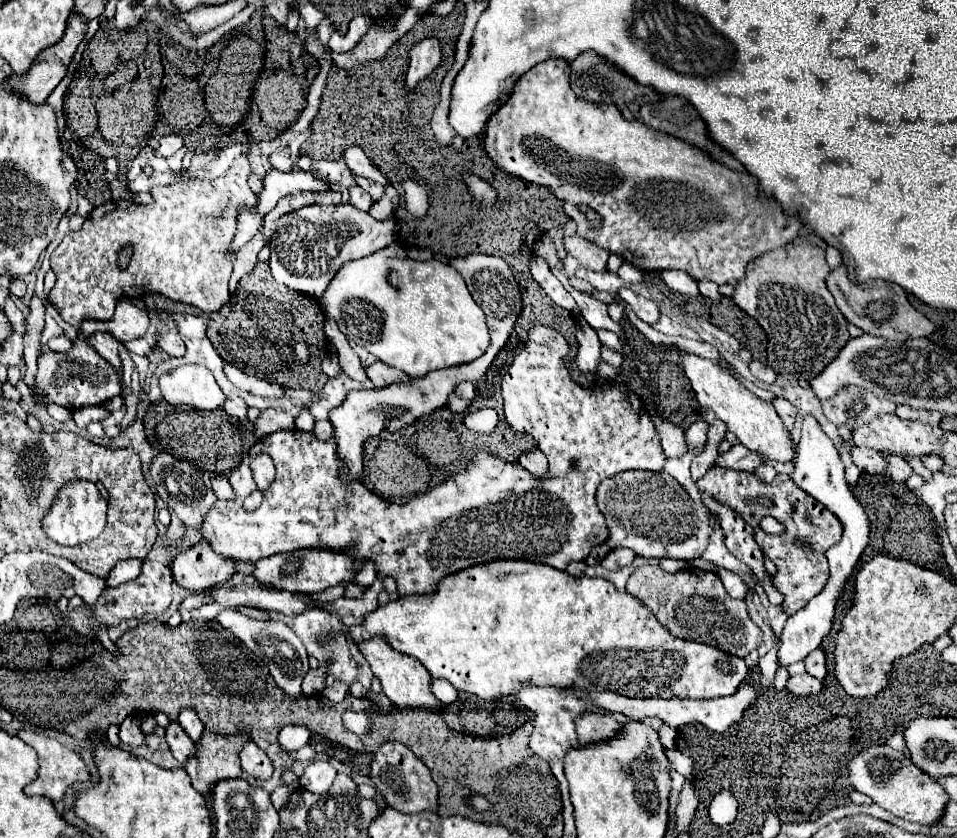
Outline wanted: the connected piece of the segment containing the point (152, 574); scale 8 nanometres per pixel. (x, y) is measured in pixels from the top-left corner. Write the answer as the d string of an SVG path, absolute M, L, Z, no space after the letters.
M145 559L141 575L129 583L123 583L119 587L107 589L95 603L97 613L101 617L101 623L107 625L117 625L121 619L143 619L147 615L161 615L165 607L171 603L171 569L159 561Z

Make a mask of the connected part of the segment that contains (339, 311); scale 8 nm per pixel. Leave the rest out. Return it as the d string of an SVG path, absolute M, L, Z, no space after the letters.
M387 245L369 257L347 261L319 299L325 315L339 325L343 335L357 337L371 355L389 367L401 369L411 379L423 377L435 369L463 365L481 357L489 347L485 313L473 301L463 277L451 265L437 259L417 263L405 255L397 255L397 251L397 247L393 249L393 245Z

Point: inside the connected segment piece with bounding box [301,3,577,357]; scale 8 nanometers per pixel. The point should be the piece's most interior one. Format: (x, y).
(369, 106)

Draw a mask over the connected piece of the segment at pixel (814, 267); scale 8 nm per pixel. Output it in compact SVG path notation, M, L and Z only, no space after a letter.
M803 241L787 243L783 249L775 249L771 253L765 253L763 257L751 261L747 265L747 273L743 279L735 285L733 301L739 309L743 309L749 317L753 317L767 333L767 363L773 367L773 371L781 377L793 379L793 381L809 381L815 375L819 375L825 365L839 353L839 349L849 341L847 333L847 319L837 309L833 295L825 287L825 277L831 273L825 251L819 247L807 245Z

